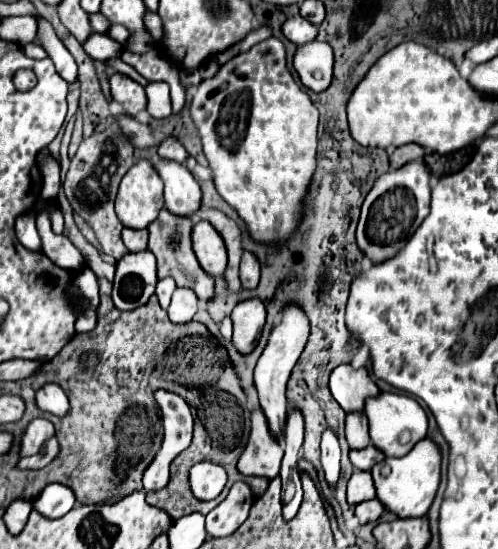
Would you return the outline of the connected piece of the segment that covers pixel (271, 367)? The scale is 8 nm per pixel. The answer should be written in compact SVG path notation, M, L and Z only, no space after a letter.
M290 301L288 305L282 307L282 321L272 329L268 343L264 347L264 353L258 359L258 365L256 365L256 371L254 371L254 383L256 383L256 389L258 389L258 397L260 397L260 407L264 409L270 431L274 435L280 433L280 427L286 421L288 401L286 401L284 391L286 391L290 371L296 365L300 353L304 351L304 345L308 343L308 333L310 333L310 321L308 321L308 315L304 313L304 307L296 305L296 301Z

